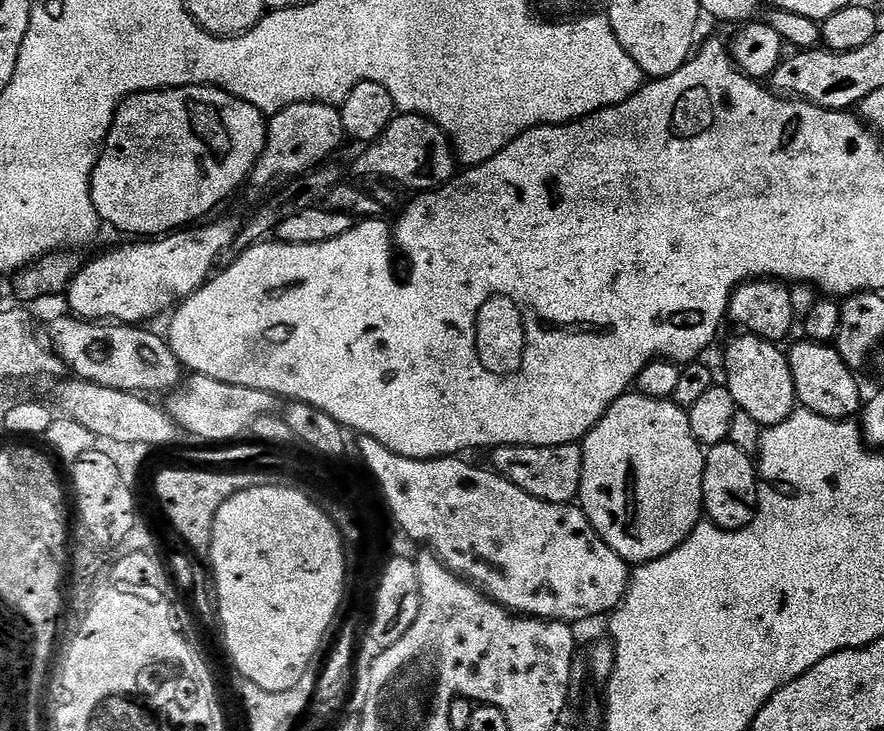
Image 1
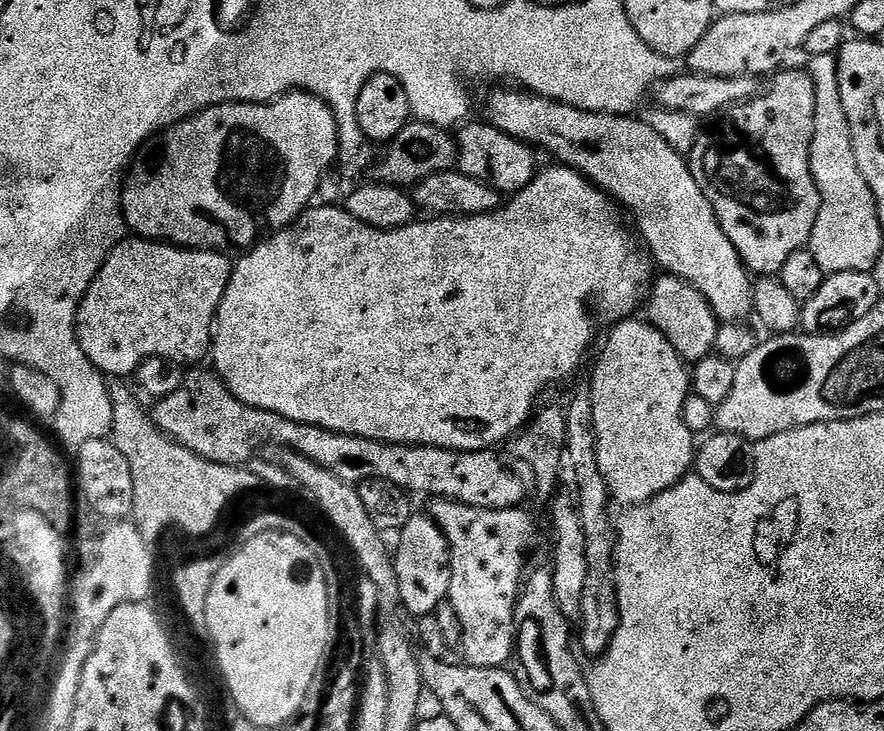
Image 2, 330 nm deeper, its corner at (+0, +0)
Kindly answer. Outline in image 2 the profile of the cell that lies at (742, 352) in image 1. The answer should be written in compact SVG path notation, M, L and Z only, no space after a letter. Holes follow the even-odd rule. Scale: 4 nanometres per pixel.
M512 86L497 88L500 89L488 96L487 123L516 140L523 140L529 146L545 148L556 159L553 161L582 173L596 187L608 193L625 213L632 212L641 238L648 243L653 258L664 267L663 271L694 285L712 307L717 321L744 322L749 319L748 315L753 315L753 277L740 261L738 250L734 250L730 238L726 238L714 214L714 206L710 206L706 194L702 194L698 182L694 182L694 174L688 168L687 159L658 131L652 130L642 118L632 114L611 116L605 112L587 112L527 90L517 90Z

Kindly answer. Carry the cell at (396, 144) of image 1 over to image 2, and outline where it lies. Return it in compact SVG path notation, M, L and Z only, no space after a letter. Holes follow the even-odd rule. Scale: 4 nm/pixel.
M465 123L456 136L459 171L475 180L488 181L488 185L501 194L515 194L530 186L538 171L537 153L523 140L514 139L490 123L472 123Z

